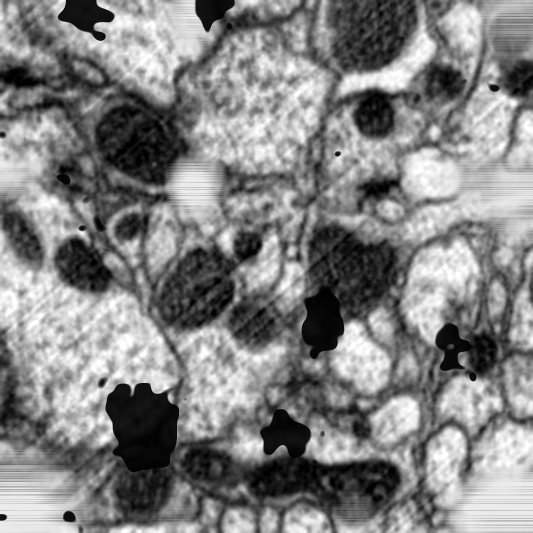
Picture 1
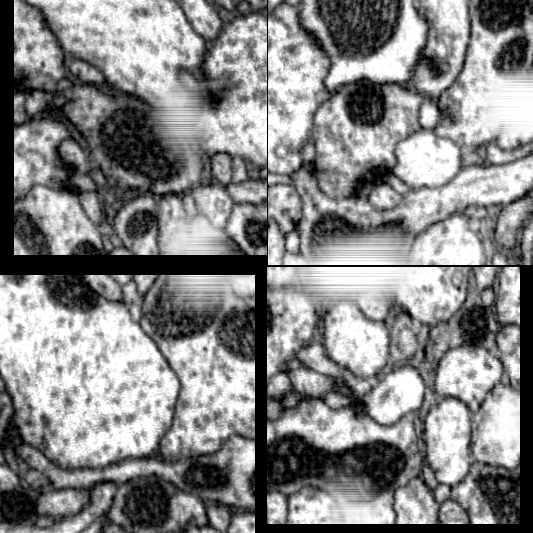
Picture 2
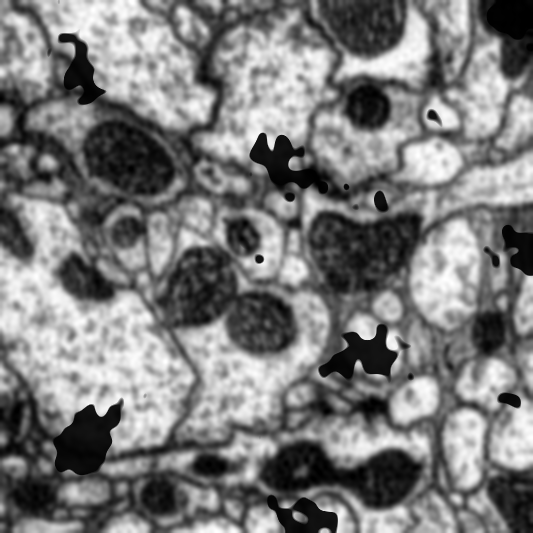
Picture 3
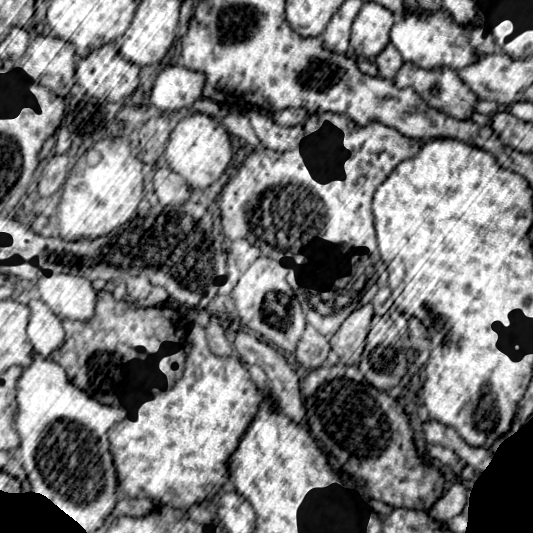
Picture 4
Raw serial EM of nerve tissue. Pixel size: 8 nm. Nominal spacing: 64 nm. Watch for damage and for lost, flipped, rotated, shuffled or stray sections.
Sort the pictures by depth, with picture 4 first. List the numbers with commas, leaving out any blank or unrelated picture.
4, 3, 2, 1

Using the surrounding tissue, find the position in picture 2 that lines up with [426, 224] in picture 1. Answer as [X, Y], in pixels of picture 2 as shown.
[423, 210]

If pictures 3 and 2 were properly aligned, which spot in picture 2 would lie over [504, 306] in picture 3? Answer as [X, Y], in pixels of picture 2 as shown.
[490, 296]

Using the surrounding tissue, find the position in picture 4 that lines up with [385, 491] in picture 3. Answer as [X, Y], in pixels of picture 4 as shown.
[247, 13]

